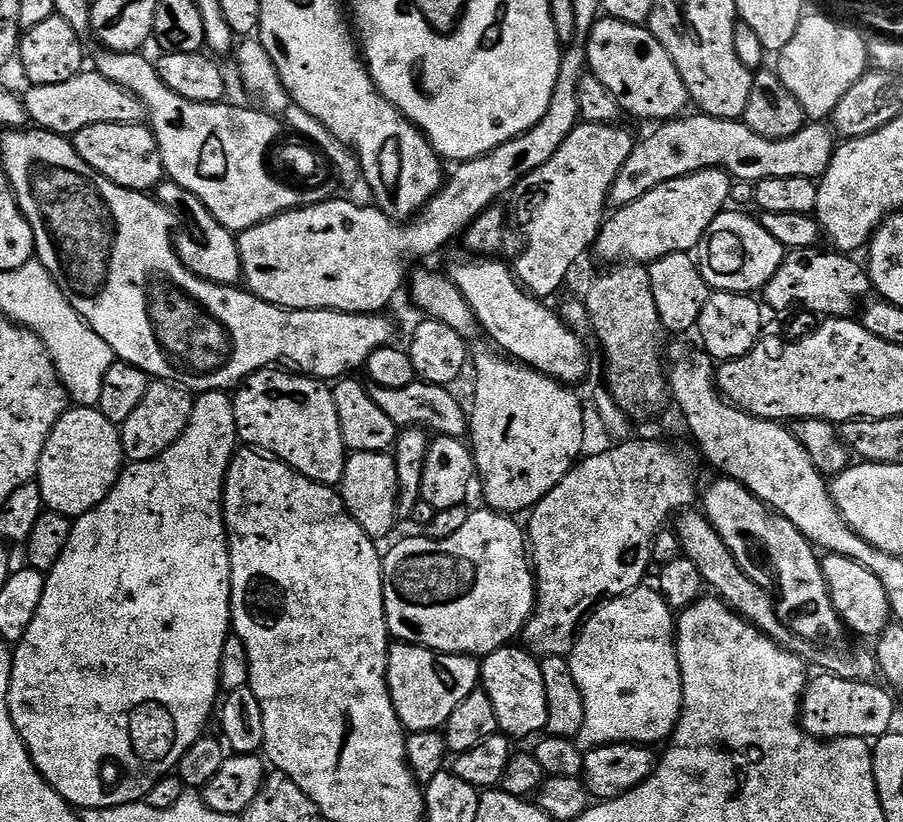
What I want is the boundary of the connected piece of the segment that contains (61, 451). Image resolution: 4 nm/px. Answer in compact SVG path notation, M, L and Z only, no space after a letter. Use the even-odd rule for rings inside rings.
M69 407L68 411L62 414L62 418L58 418L54 430L50 430L50 438L46 438L46 446L42 450L38 483L42 490L45 509L69 518L85 516L103 502L106 494L110 494L110 490L125 467L126 457L124 444L120 440L120 428L106 419L100 413L99 407Z

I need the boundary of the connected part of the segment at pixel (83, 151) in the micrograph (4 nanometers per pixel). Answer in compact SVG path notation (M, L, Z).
M99 124L98 126L86 126L86 130L78 130L71 137L72 145L76 152L91 168L98 170L110 182L114 182L119 188L129 188L132 192L147 193L155 189L165 179L164 160L160 157L160 146L151 127L139 124Z

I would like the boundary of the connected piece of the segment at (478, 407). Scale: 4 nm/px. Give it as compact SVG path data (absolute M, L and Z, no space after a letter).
M484 360L480 364L480 369L476 372L476 405L470 408L470 447L474 457L474 468L478 473L478 480L484 483L484 500L489 509L493 512L503 512L505 514L517 514L525 508L531 510L543 496L550 494L554 486L558 486L567 472L572 469L573 464L581 459L584 448L584 408L580 405L580 400L575 396L571 387L565 386L561 381L552 379L551 376L544 375L543 372L535 370L522 370L521 365L516 362L503 364L500 360Z

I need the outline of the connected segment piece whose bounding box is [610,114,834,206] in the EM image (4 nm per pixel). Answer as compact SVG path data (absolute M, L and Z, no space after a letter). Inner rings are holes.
M695 114L689 120L684 120L685 118L673 118L667 122L661 123L660 128L657 132L652 132L644 141L640 140L639 143L635 145L633 152L628 158L626 158L625 165L622 166L621 172L617 176L617 180L613 182L612 193L611 193L611 203L616 206L623 206L634 202L638 198L642 198L642 194L646 194L650 190L654 190L658 186L662 186L662 182L670 182L674 178L682 178L683 176L689 176L695 172L701 172L707 168L722 168L729 177L735 178L740 182L755 182L757 180L765 180L766 178L798 178L799 176L805 176L808 180L816 180L817 178L823 176L825 170L828 168L828 163L832 161L832 154L834 151L834 132L827 123L824 122L808 122L805 123L804 129L798 134L794 134L790 138L785 140L767 140L762 138L758 134L754 134L754 130L750 130L750 126L737 120L723 120L722 118L705 116L703 114Z

